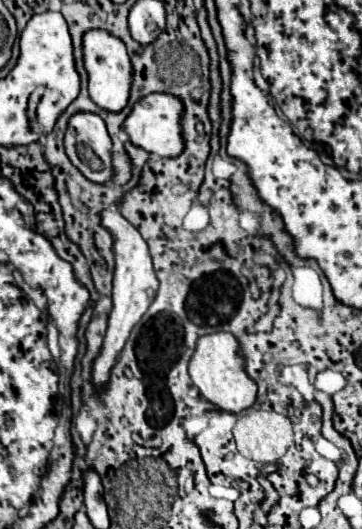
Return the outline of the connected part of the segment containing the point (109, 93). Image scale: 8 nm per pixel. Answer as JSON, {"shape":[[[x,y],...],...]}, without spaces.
{"shape":[[[92,29],[84,33],[82,53],[84,53],[84,67],[88,73],[88,91],[92,101],[106,111],[124,109],[130,95],[130,75],[132,75],[132,65],[126,53],[126,45],[104,29]]]}

